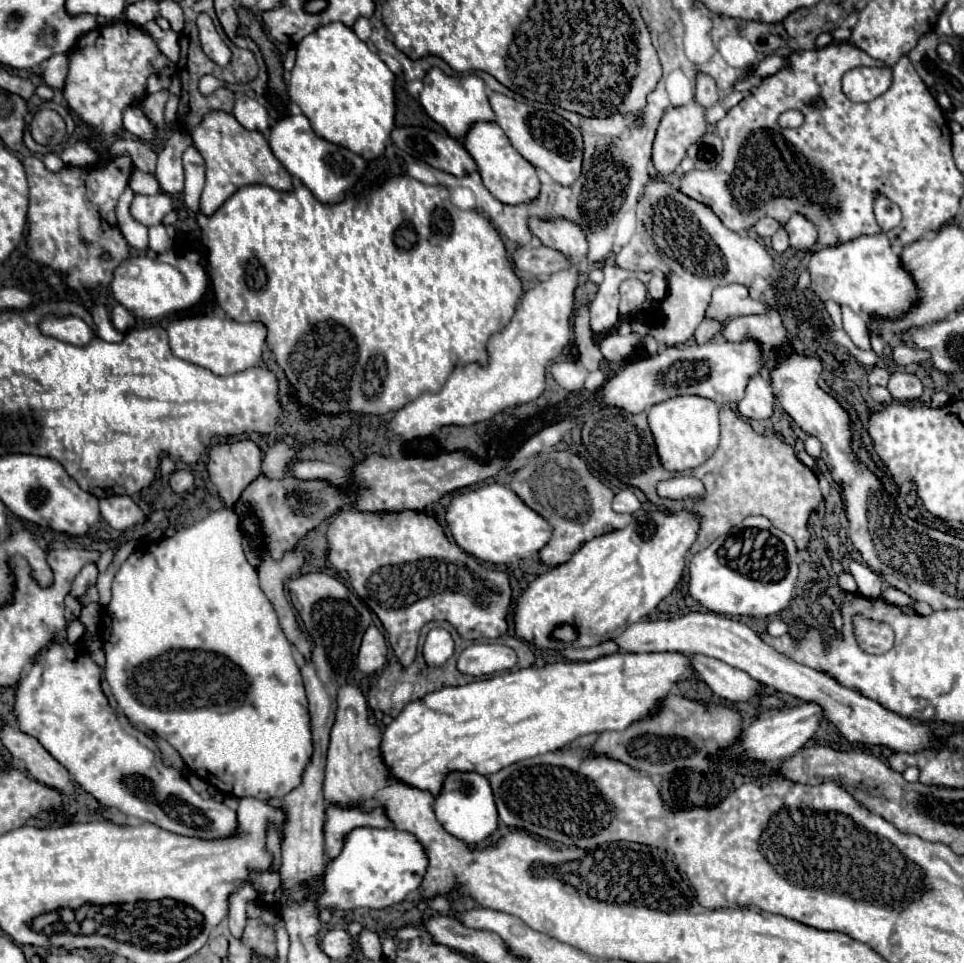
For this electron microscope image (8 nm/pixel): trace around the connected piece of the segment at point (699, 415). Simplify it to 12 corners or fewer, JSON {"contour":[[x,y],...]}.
{"contour":[[697,395],[649,409],[665,469],[699,467],[719,445],[719,407]]}

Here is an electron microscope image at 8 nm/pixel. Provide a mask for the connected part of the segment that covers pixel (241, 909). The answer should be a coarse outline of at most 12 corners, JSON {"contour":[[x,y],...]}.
{"contour":[[243,885],[229,899],[229,929],[241,939],[245,907],[259,893]]}

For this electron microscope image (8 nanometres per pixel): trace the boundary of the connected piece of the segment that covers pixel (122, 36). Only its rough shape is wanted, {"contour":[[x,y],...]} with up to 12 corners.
{"contour":[[121,21],[69,51],[69,107],[103,151],[149,75],[175,65]]}

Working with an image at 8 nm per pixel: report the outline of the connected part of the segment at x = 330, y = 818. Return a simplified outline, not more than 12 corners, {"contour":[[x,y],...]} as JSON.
{"contour":[[327,805],[325,857],[335,859],[357,827],[389,827],[385,807]]}

